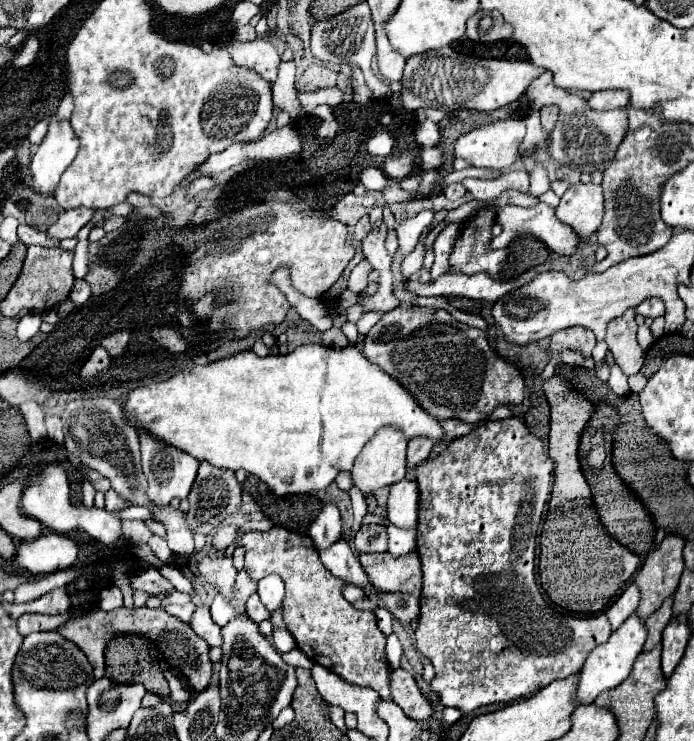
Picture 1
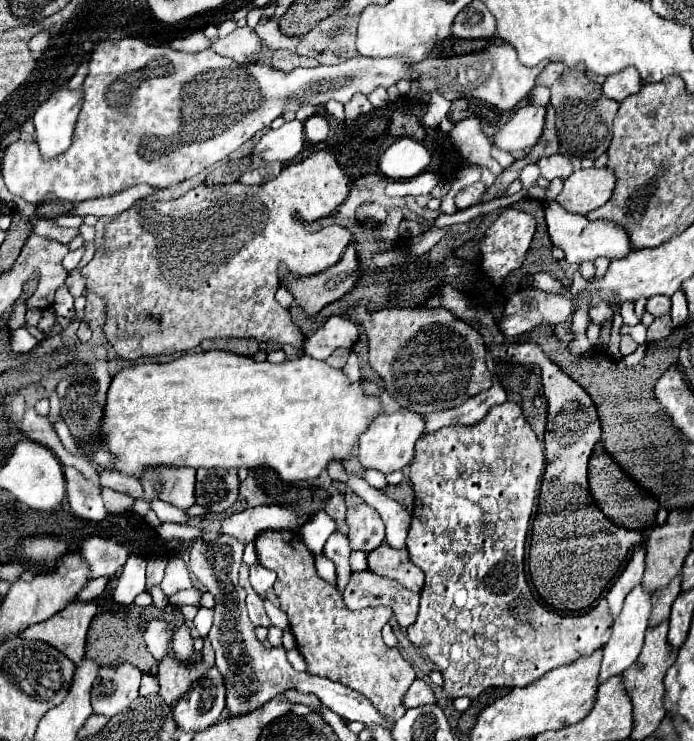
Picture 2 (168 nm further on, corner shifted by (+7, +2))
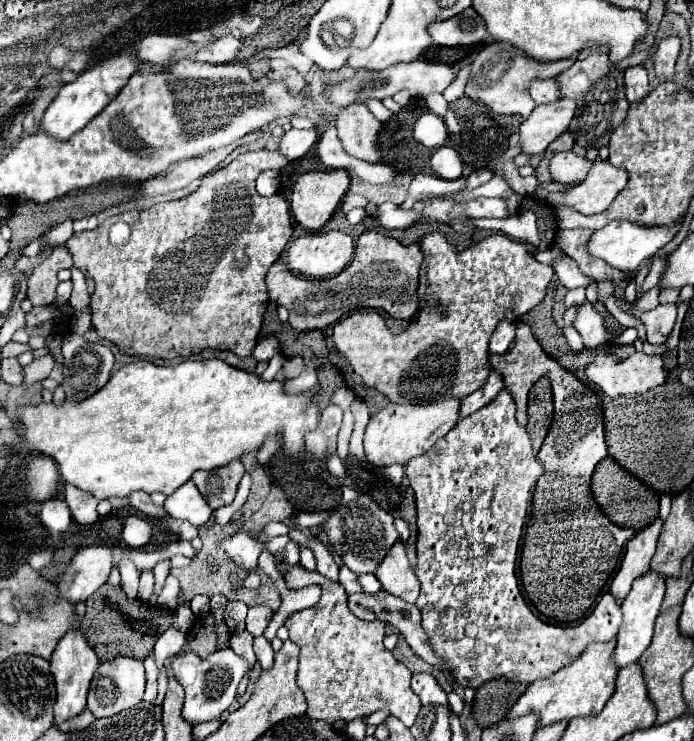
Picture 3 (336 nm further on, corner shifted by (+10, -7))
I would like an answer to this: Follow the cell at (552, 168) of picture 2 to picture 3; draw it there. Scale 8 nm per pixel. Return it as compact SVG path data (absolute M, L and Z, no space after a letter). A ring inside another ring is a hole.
M574 151L556 153L550 159L550 175L558 183L578 185L578 183L582 183L586 179L592 165L594 165L592 161L588 161L584 155L578 155Z

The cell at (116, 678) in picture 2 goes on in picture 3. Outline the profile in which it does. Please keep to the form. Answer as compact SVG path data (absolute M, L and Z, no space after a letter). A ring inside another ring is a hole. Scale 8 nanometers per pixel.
M118 655L110 661L102 661L100 667L94 673L90 691L88 691L88 709L94 717L112 717L120 711L126 711L134 705L138 705L144 697L146 687L146 673L142 661L126 655Z

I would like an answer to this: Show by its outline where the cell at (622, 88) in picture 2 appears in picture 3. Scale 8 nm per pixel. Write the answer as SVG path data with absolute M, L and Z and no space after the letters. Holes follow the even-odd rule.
M642 65L628 67L624 73L626 81L626 97L630 103L642 103L648 95L648 73Z

